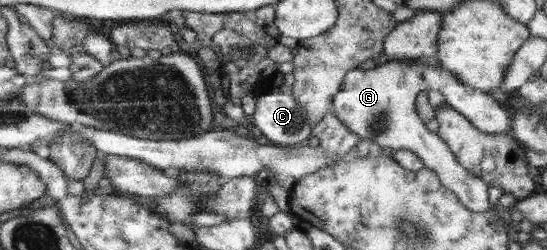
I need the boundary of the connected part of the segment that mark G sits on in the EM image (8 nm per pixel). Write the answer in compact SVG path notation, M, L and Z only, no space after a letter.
M390 61L383 65L375 66L373 69L356 69L350 70L346 74L346 80L342 84L342 90L334 96L334 112L338 117L353 131L360 135L361 139L370 139L382 148L390 148L392 151L396 149L408 149L414 151L425 164L426 167L436 171L438 177L441 178L442 184L454 191L458 195L462 203L468 207L470 211L478 211L486 213L490 210L490 194L488 194L488 183L482 180L479 176L472 174L467 168L462 166L456 155L452 151L448 151L449 146L442 138L432 136L428 128L425 128L425 123L421 120L421 116L417 112L417 100L420 92L431 90L440 90L446 101L455 110L458 110L462 115L470 120L481 131L488 134L500 134L512 132L512 117L502 106L490 97L490 93L484 90L478 90L473 86L468 86L456 77L456 75L442 66L439 62L437 66L422 64L422 61L416 64L406 64L406 61Z

